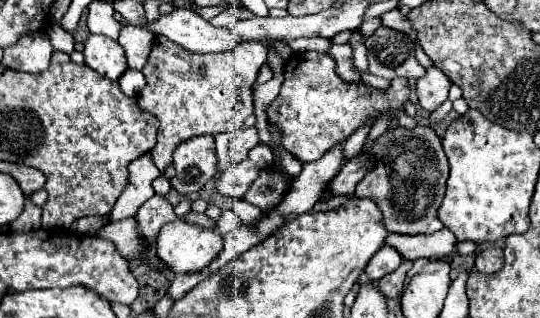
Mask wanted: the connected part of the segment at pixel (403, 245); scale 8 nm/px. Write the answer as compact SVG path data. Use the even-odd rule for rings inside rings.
M442 229L438 233L432 235L396 235L390 233L386 237L386 243L390 247L394 247L404 259L420 259L420 257L430 257L430 259L438 259L438 257L448 257L448 255L456 255L454 243L456 237L450 229Z

